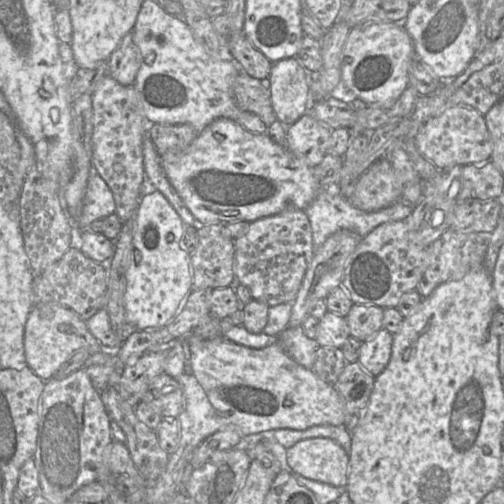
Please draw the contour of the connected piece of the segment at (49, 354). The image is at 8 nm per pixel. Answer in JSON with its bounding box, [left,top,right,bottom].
[24,303,102,381]

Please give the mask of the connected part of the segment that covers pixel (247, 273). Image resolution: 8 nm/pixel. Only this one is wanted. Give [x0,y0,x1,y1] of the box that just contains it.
[234,207,314,307]

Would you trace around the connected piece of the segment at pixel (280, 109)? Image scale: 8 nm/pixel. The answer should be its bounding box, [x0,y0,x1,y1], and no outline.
[270,57,309,125]

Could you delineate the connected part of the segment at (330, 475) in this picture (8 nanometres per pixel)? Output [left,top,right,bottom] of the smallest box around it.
[286,438,349,487]

